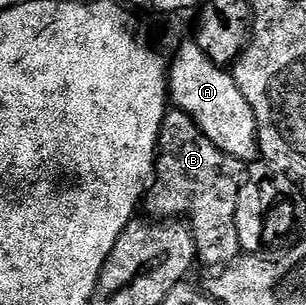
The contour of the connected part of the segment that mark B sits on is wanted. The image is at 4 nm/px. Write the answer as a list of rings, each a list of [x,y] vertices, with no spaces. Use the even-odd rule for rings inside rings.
[[[168,111],[159,135],[155,178],[149,185],[145,208],[152,212],[152,217],[167,222],[191,216],[189,227],[195,238],[198,263],[215,269],[232,264],[244,251],[237,228],[237,200],[245,182],[243,172],[243,163],[217,150],[189,114]]]

